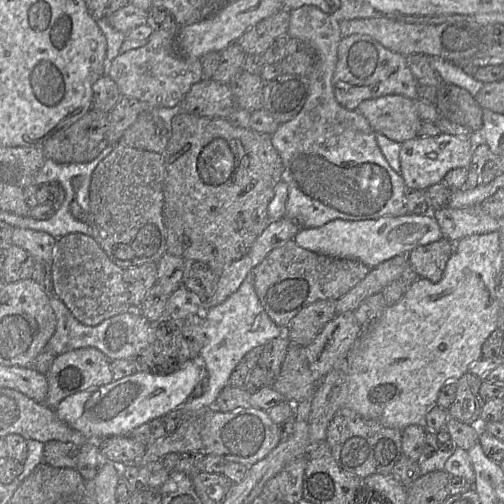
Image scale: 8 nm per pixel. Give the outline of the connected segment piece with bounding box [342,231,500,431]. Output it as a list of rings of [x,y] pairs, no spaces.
[[[500,231],[475,234],[464,237],[454,244],[454,252],[449,258],[442,278],[431,282],[425,278],[417,278],[408,288],[404,296],[395,305],[386,307],[381,315],[365,325],[356,342],[347,353],[348,390],[342,407],[347,407],[366,419],[373,419],[382,425],[403,431],[410,425],[423,425],[430,408],[437,404],[439,391],[447,381],[458,381],[468,372],[469,365],[482,358],[482,345],[499,326],[499,303],[496,296],[498,277],[498,256],[500,254]]]

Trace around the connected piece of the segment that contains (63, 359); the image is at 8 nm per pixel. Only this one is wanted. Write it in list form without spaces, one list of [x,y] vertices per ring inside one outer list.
[[[93,347],[59,354],[46,376],[48,379],[48,395],[45,403],[51,408],[56,408],[63,399],[70,395],[92,387],[107,385],[114,381],[112,361],[103,352]]]

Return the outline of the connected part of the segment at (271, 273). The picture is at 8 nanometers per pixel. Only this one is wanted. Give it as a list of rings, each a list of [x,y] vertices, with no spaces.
[[[291,239],[272,250],[253,270],[258,299],[270,319],[285,329],[300,310],[318,300],[338,300],[359,282],[371,268],[355,259],[338,259],[304,249]]]

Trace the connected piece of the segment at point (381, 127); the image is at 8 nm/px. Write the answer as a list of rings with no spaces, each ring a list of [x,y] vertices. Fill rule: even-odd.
[[[401,95],[364,100],[356,111],[367,119],[376,133],[401,144],[416,138],[422,124],[415,100]]]

